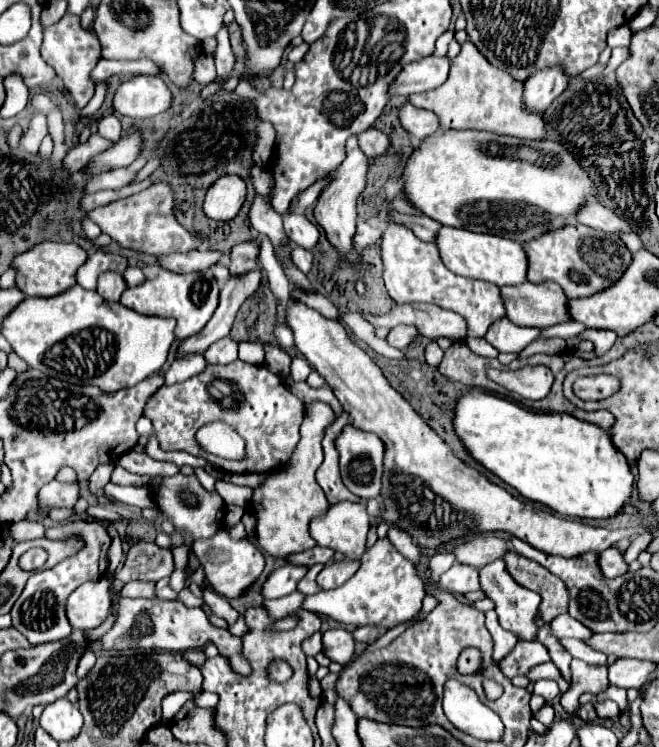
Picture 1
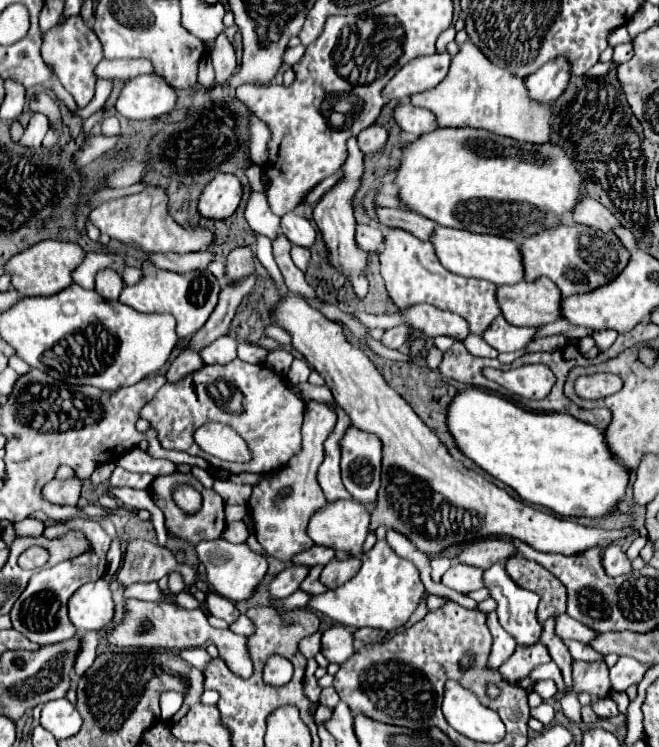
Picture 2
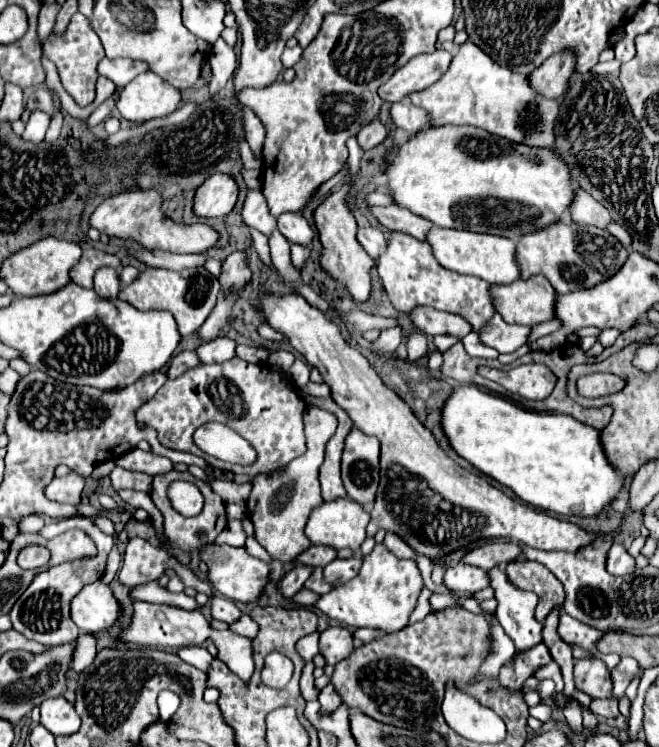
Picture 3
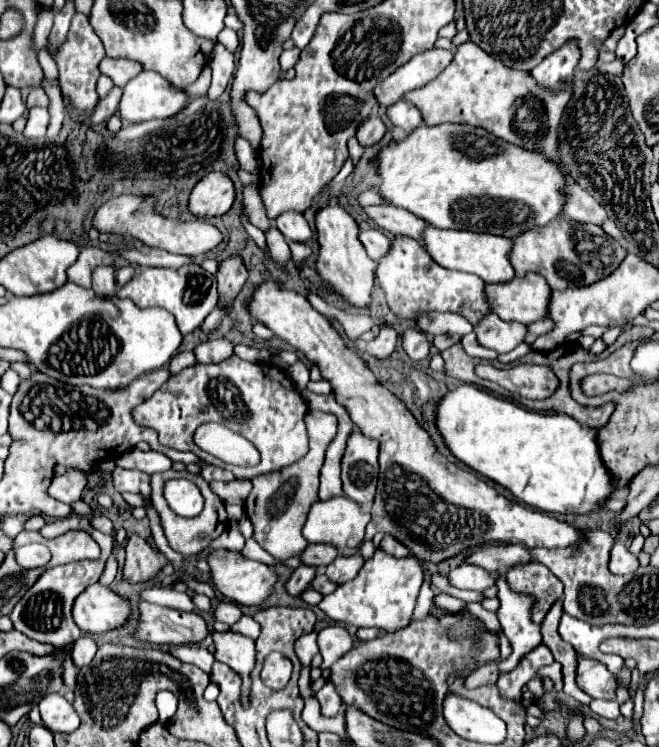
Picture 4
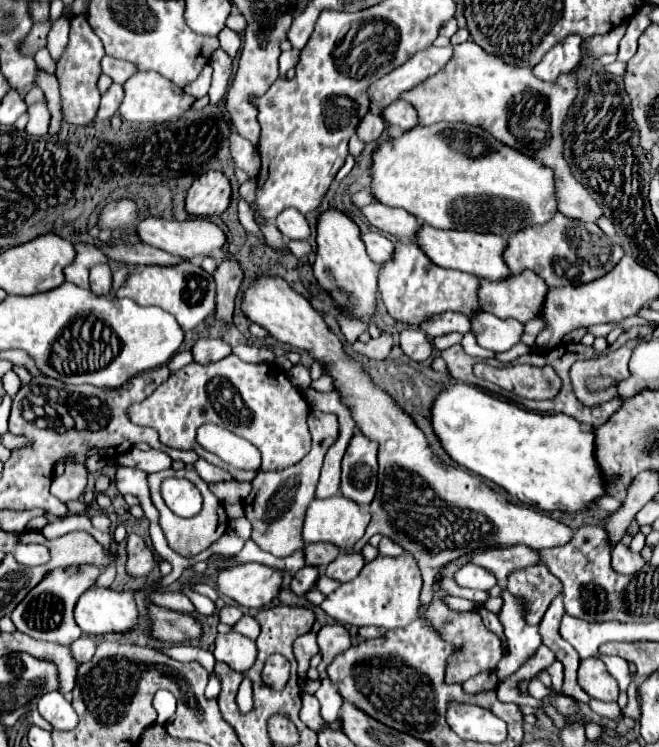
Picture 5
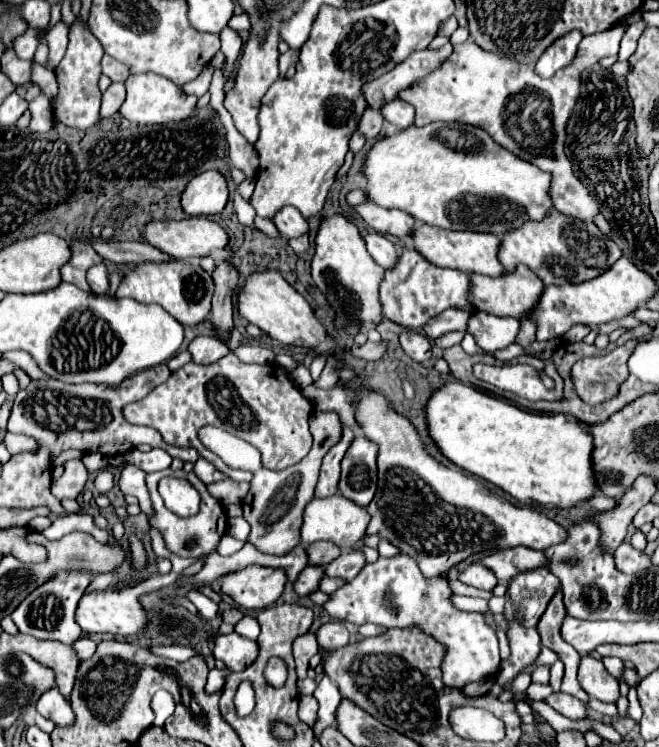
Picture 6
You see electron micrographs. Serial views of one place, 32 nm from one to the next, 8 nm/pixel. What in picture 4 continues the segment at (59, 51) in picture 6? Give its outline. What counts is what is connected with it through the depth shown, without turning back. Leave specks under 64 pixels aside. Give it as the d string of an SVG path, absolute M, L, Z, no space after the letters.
M66 2L66 6L62 8L62 12L54 18L54 26L52 26L52 32L48 36L48 46L52 52L56 52L60 48L60 44L66 42L66 36L68 36L68 28L70 28L70 20L74 16L74 2Z

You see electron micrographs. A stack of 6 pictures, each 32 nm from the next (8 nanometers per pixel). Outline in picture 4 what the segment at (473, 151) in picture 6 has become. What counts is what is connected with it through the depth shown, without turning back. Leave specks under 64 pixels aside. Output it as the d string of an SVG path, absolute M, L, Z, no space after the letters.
M468 124L420 126L412 130L404 140L392 140L376 156L376 174L380 178L376 188L386 204L404 208L436 228L488 232L514 238L524 230L548 224L562 212L564 204L564 196L560 192L564 178L556 164L548 162L538 152L518 148L492 136L484 128Z

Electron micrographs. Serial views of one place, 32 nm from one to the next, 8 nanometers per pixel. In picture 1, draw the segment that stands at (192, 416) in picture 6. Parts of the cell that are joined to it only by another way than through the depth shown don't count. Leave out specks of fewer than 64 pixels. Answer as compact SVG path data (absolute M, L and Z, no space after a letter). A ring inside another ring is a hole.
M234 360L226 366L206 366L204 372L188 378L186 382L172 384L172 386L162 386L144 406L144 416L152 420L154 432L156 432L156 438L158 438L162 450L184 450L192 456L202 456L204 460L216 464L216 468L220 468L224 472L232 472L232 474L242 474L242 472L266 474L266 472L282 468L290 460L292 452L296 450L296 446L300 442L300 424L302 424L302 418L304 418L304 402L298 400L286 388L282 378L278 374L270 372L266 366L246 364L242 360ZM216 420L230 424L246 440L246 452L248 452L246 464L240 462L240 466L234 466L232 460L216 458L216 456L204 452L196 444L196 438L194 438L196 430L200 426L204 426L208 422L216 422Z

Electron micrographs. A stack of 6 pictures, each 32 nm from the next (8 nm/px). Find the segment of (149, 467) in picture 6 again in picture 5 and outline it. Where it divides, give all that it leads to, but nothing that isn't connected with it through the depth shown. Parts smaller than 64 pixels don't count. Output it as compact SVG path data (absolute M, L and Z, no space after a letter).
M132 448L130 452L118 456L118 464L120 466L134 466L134 468L140 468L140 470L152 474L152 472L160 472L160 470L170 468L172 458L166 452L156 452L156 450L142 452L138 448Z

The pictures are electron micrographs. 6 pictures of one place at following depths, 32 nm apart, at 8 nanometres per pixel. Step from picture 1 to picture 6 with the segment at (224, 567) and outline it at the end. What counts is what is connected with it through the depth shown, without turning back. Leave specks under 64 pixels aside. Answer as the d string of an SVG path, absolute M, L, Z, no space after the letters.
M246 566L240 572L222 578L222 592L228 594L238 606L248 610L262 610L274 604L286 586L284 568Z

